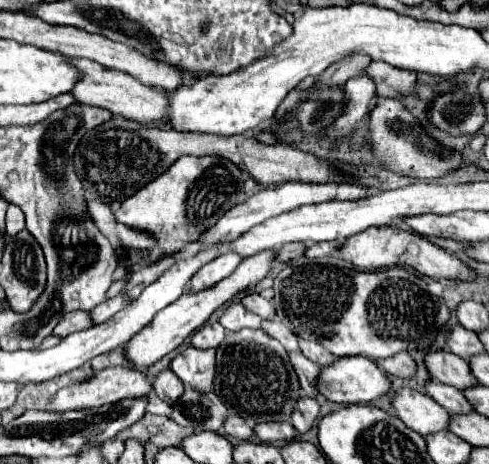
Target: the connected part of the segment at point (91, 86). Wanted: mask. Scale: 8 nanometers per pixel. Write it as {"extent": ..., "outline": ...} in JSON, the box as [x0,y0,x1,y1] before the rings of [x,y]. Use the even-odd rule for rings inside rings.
{"extent":[68,58,166,124],"outline":[[[68,58],[68,62],[72,62],[72,66],[80,66],[80,70],[84,70],[84,78],[80,78],[80,82],[76,82],[74,90],[70,92],[72,96],[78,98],[78,102],[90,104],[90,106],[102,106],[116,116],[124,116],[124,118],[130,118],[130,120],[136,120],[136,122],[142,122],[142,124],[152,124],[152,122],[158,124],[158,122],[166,120],[164,90],[146,86],[126,72],[104,68],[96,62],[92,62],[92,60]]]}

